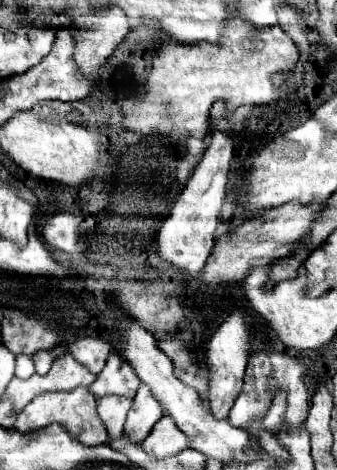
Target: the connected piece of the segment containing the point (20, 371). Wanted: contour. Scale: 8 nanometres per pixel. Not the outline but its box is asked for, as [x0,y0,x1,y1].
[17,356,35,376]

